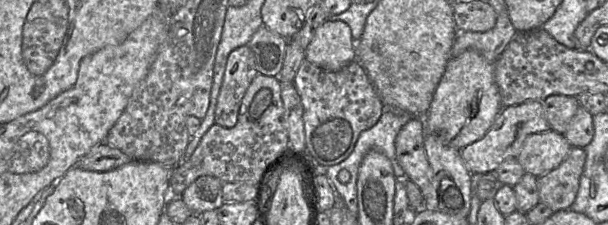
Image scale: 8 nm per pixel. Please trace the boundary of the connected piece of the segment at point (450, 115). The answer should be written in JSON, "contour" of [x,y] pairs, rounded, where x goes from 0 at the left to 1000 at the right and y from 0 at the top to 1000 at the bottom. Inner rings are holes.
{"contour":[[[770,218],[742,253],[714,409],[709,471],[697,516],[701,591],[717,604],[729,640],[753,667],[796,609],[826,489],[824,427],[813,338],[814,280],[801,271],[783,222]]]}

